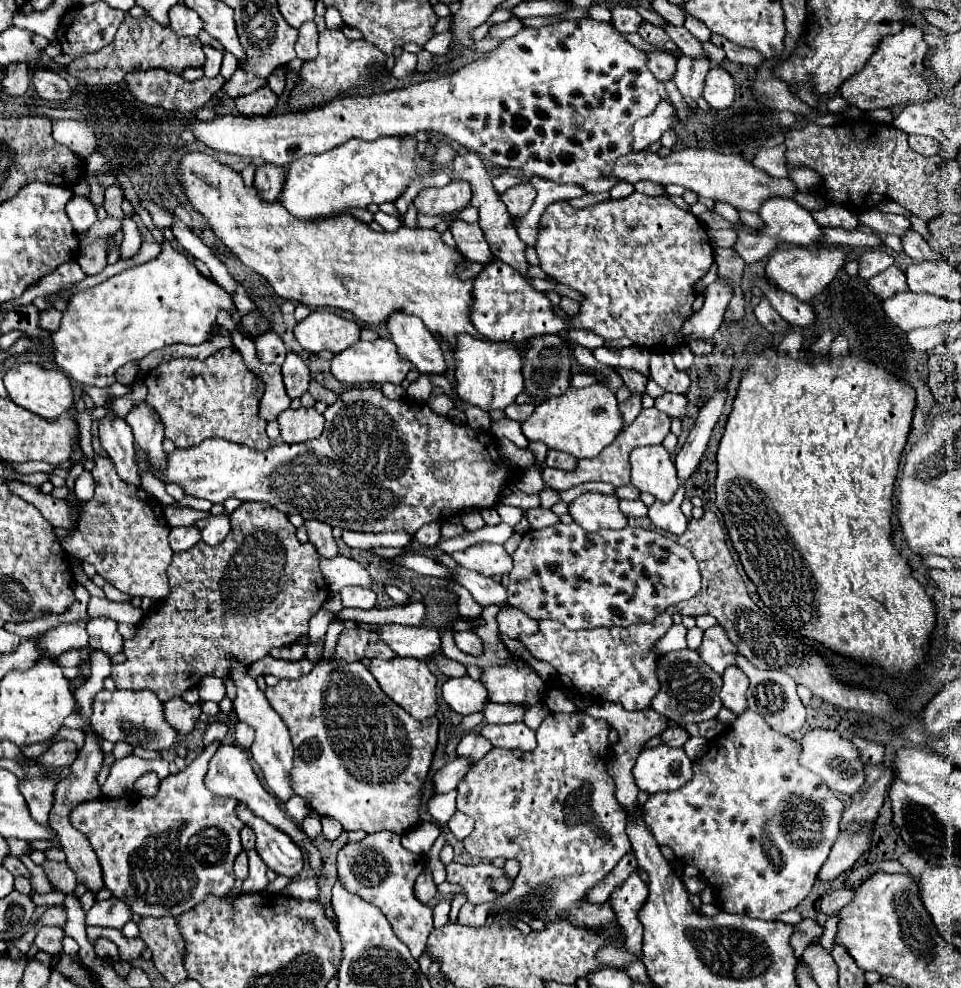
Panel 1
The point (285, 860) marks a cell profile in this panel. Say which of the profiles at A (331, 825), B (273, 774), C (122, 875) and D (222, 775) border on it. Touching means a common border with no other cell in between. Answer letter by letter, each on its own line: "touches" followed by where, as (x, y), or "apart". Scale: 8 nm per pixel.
A: apart
B: apart
C: touches (237, 815)
D: touches (277, 827)

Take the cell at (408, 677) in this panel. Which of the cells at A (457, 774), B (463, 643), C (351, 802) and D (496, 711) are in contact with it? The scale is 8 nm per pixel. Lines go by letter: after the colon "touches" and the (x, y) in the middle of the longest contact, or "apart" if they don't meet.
A: apart
B: apart
C: touches (396, 702)
D: apart

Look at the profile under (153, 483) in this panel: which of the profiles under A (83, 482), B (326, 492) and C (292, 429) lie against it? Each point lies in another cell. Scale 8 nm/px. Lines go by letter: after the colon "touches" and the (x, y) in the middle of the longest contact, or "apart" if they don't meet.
A: apart
B: touches (154, 475)
C: apart

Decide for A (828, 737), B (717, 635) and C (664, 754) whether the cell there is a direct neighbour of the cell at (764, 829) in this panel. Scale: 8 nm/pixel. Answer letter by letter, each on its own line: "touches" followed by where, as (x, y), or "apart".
A: touches (811, 770)
B: apart
C: touches (677, 788)

